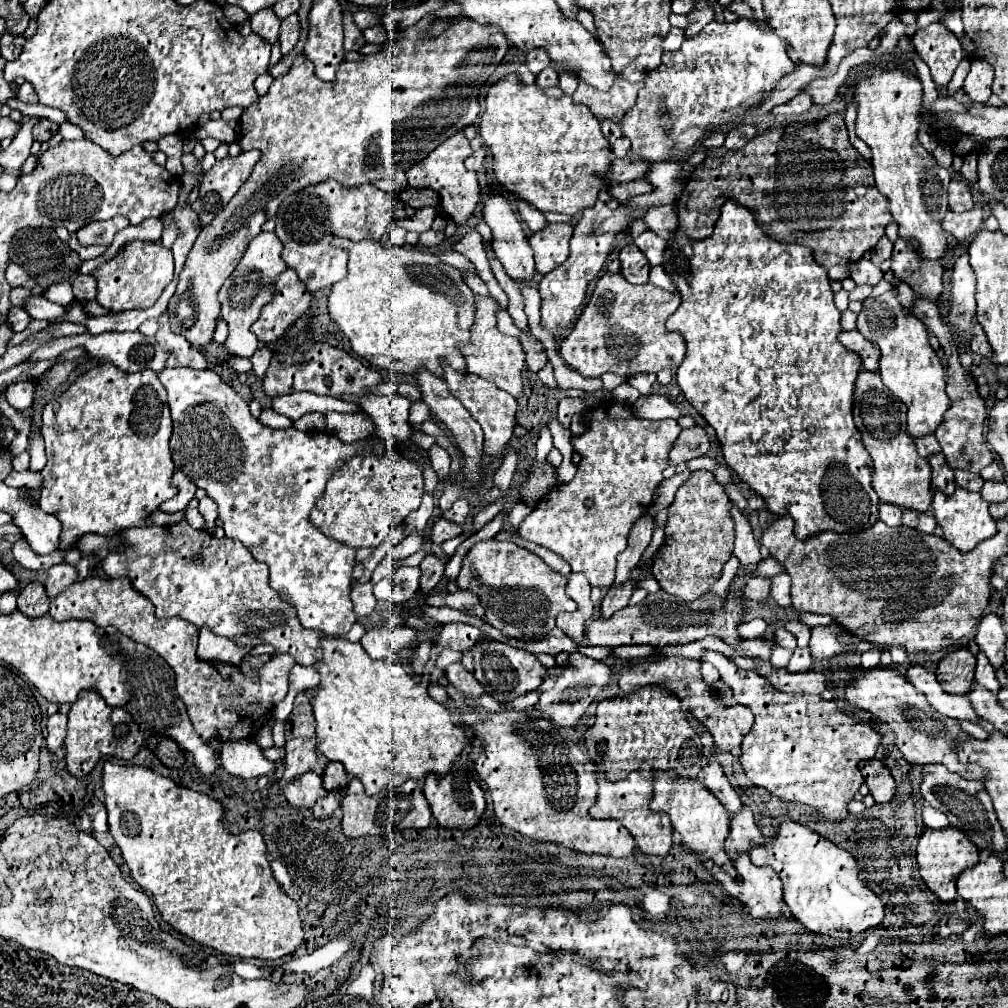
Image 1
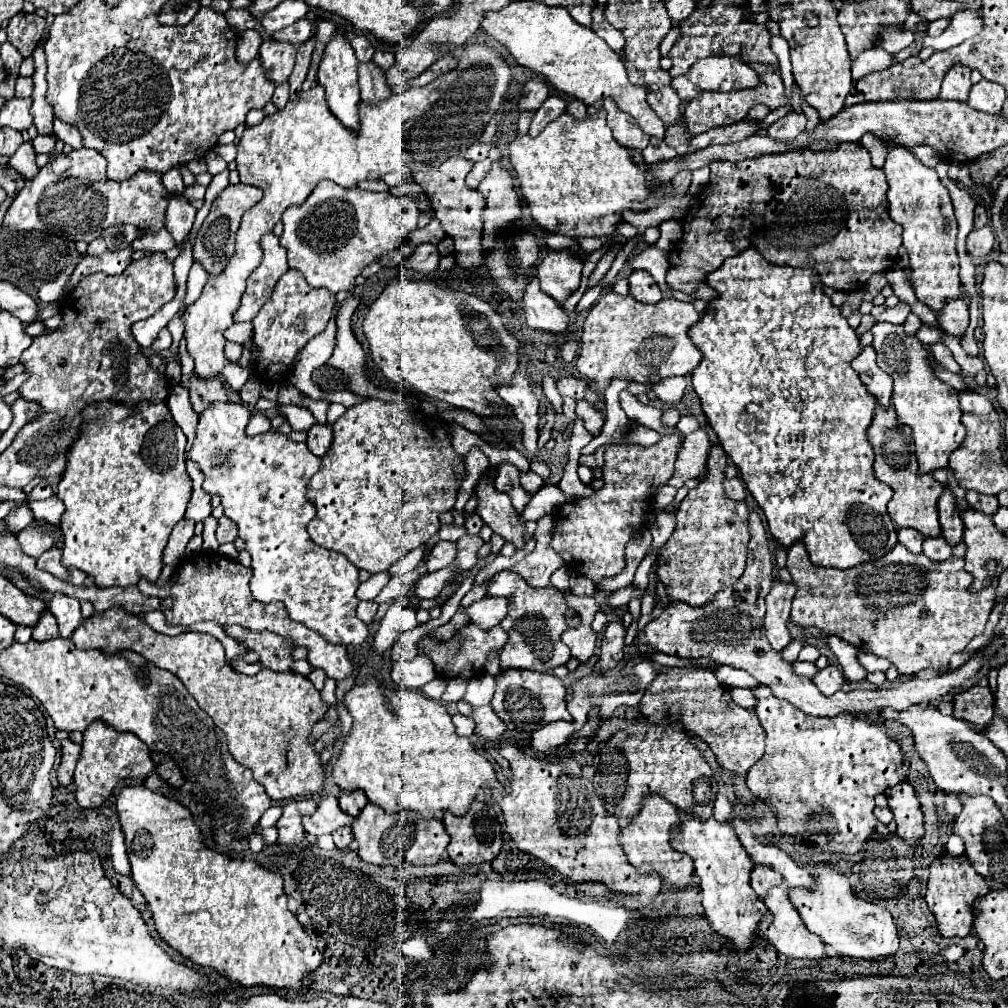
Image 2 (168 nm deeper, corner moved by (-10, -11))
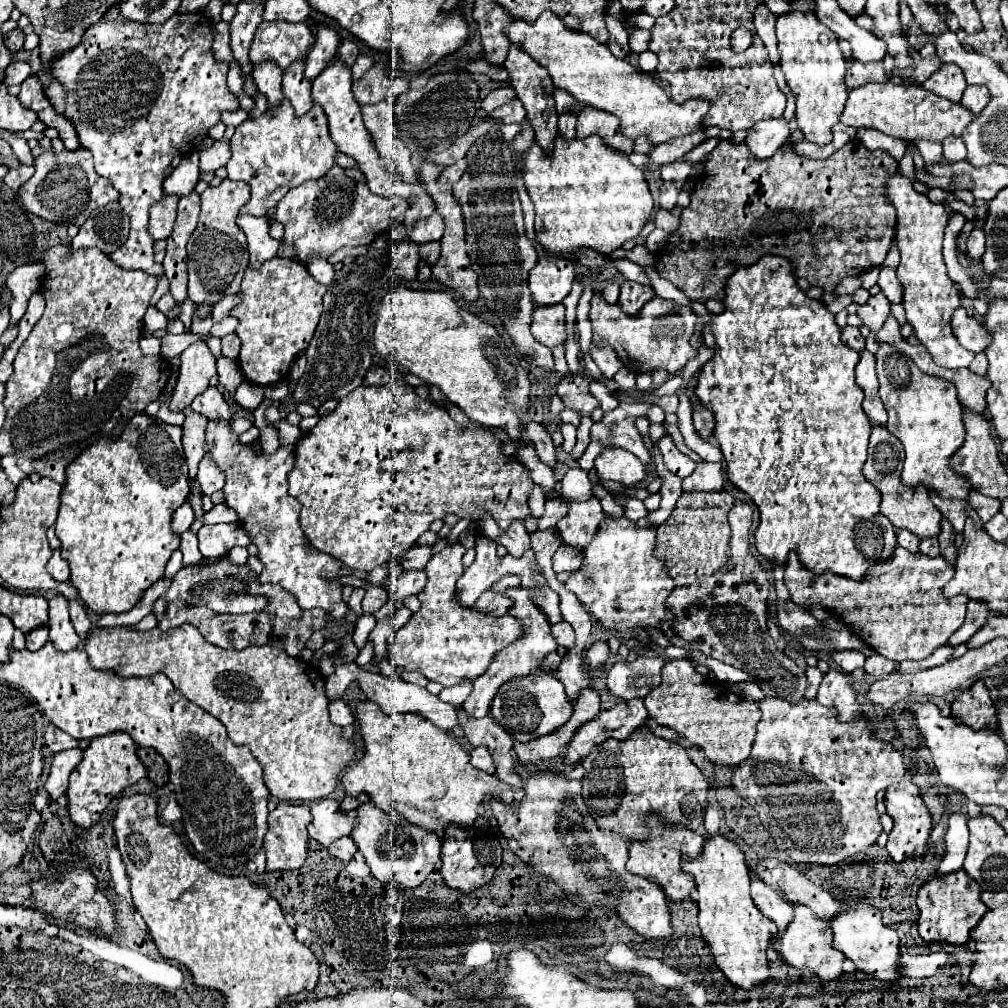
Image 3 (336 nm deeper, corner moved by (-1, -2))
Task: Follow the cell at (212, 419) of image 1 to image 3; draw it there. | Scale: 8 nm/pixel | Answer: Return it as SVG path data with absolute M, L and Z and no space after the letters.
M207 419L207 429L205 429L205 453L211 455L213 463L225 473L225 505L235 509L237 513L237 523L249 533L251 543L257 547L257 557L263 563L263 571L257 575L259 583L277 583L289 593L297 597L297 603L301 609L315 609L321 607L331 621L341 621L349 605L341 599L341 589L343 585L339 583L339 569L341 561L329 553L323 553L315 549L305 533L299 527L299 511L301 503L287 493L287 473L295 467L295 445L281 445L275 453L265 453L261 451L255 443L241 443L239 435L231 429L231 421L217 421L217 419Z

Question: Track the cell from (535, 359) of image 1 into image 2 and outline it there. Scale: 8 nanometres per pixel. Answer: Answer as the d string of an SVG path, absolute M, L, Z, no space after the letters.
M568 376L568 378L560 378L558 382L558 392L562 396L572 396L574 400L582 400L586 396L586 390L590 388L586 380L576 378L576 376Z

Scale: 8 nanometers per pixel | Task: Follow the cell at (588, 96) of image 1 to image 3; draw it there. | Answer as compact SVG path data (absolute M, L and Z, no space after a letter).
M587 105L579 111L577 137L587 137L591 133L601 135L603 141L613 149L621 149L627 155L633 151L635 137L627 137L621 133L619 119L613 113L607 113L607 111L601 111L601 109Z

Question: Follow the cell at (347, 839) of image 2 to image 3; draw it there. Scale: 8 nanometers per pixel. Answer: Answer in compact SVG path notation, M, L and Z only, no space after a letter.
M339 837L339 839L333 841L327 849L329 849L331 855L335 855L337 859L341 859L345 865L353 859L353 853L357 851L357 849L355 849L355 843L353 843L351 837Z

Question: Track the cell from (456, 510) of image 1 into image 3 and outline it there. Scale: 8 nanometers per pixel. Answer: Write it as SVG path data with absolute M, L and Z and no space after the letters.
M457 541L431 557L425 567L427 585L417 595L421 609L413 613L403 629L397 631L397 649L395 653L389 653L393 665L401 665L407 671L419 671L429 681L437 681L447 687L459 683L461 679L477 679L485 673L493 655L521 635L521 623L511 615L489 617L471 607L459 605L455 597L455 583L463 573L465 551L465 545Z

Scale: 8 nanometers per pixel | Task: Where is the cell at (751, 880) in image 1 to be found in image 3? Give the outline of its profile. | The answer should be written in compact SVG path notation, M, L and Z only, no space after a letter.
M793 905L793 911L795 911L795 919L789 923L789 927L781 935L771 937L771 947L789 965L793 965L797 969L807 969L807 971L815 973L821 981L831 981L831 979L839 977L843 973L841 963L843 963L845 955L831 947L829 929L825 929L825 923L813 911L809 911L809 907L805 907L805 905Z

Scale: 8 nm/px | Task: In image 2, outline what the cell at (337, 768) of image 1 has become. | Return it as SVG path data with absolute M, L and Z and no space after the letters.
M362 790L342 792L342 796L340 796L340 808L344 812L348 812L350 816L358 816L366 804L368 804L368 798L366 798L366 794L362 794Z

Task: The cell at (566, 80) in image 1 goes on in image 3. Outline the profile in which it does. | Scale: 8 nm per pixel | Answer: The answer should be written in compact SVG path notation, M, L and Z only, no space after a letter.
M573 111L561 113L559 115L559 133L567 139L575 137L575 125L577 125L577 115Z

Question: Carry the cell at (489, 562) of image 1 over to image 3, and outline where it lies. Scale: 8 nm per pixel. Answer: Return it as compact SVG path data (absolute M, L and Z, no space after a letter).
M509 587L509 589L503 591L503 595L507 595L509 599L513 599L513 607L509 609L509 615L513 615L515 619L519 619L519 623L521 623L521 627L523 627L523 635L521 635L517 641L513 641L511 645L507 645L505 649L501 649L501 651L493 657L489 669L487 669L481 677L475 679L473 693L471 693L471 695L465 699L465 703L461 705L461 707L465 707L465 711L467 711L471 717L485 717L485 715L489 715L489 705L491 705L491 701L493 701L493 693L497 693L497 689L499 689L505 681L509 681L509 679L513 679L513 677L529 675L535 667L539 667L539 665L543 663L543 659L545 659L549 653L557 651L557 647L559 647L557 641L555 641L555 637L553 637L551 631L549 631L551 625L549 625L547 615L531 601L529 589L525 589L525 587Z

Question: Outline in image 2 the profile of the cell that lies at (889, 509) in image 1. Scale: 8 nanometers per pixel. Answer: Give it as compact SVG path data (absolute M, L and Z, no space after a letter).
M900 528L898 530L898 542L900 544L904 544L910 552L914 552L914 554L922 554L922 542L924 542L924 538L922 538L922 534L918 534L916 530L910 530L910 528Z

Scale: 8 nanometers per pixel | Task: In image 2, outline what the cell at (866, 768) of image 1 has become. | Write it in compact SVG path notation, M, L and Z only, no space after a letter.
M902 782L884 792L888 798L888 806L894 812L898 832L896 836L902 838L910 846L918 846L924 836L924 820L920 802L914 794L914 788L908 782Z

